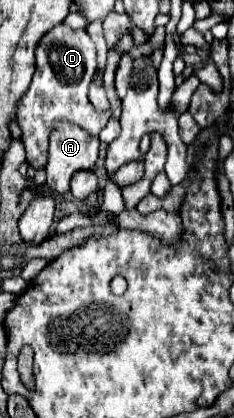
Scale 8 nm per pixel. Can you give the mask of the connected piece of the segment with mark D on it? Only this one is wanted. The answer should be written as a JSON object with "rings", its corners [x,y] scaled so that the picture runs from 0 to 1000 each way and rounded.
{"rings":[[[282,55],[231,65],[179,89],[154,122],[154,175],[137,189],[128,213],[77,242],[77,275],[68,289],[94,309],[94,342],[111,352],[111,390],[145,404],[179,404],[197,395],[197,361],[205,361],[205,318],[231,289],[299,289],[359,304],[376,318],[419,323],[479,266],[436,266],[410,275],[402,251],[376,242],[376,203],[410,170],[410,112],[402,98],[368,74],[316,74]]]}

